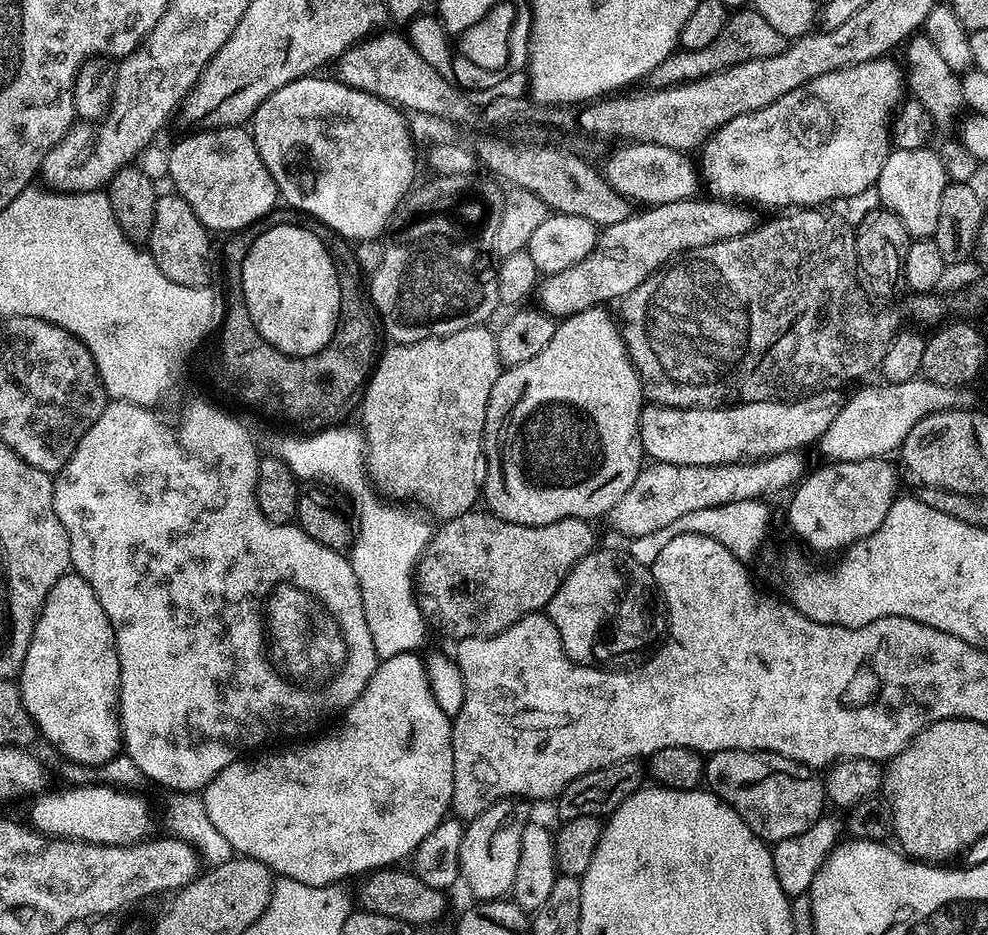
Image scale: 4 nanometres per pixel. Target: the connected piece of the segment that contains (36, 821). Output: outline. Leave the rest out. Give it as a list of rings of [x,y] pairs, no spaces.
[[[102,784],[68,788],[66,792],[41,795],[35,801],[31,827],[47,836],[62,836],[95,844],[134,844],[149,835],[148,808],[140,797],[128,793],[131,791]]]

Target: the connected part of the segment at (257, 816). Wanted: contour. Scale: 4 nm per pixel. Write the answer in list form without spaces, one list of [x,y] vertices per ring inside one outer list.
[[[399,650],[394,657],[380,660],[377,663],[370,682],[366,682],[366,690],[342,713],[340,725],[325,736],[296,742],[293,748],[284,748],[281,752],[268,752],[253,755],[251,758],[235,760],[218,778],[214,778],[202,789],[206,814],[210,814],[210,822],[226,838],[229,849],[233,853],[249,860],[257,860],[265,864],[277,877],[293,879],[315,888],[324,888],[327,884],[340,884],[347,876],[356,876],[359,872],[371,874],[381,868],[399,865],[415,853],[416,848],[449,815],[454,794],[454,746],[452,745],[452,720],[441,710],[434,694],[430,690],[428,675],[424,669],[424,660],[416,657],[412,650]]]

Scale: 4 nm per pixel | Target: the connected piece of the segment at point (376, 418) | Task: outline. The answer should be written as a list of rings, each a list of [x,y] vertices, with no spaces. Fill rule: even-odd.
[[[488,326],[467,328],[458,330],[458,334],[435,336],[413,344],[393,343],[388,346],[392,348],[379,353],[358,416],[364,419],[366,471],[373,489],[381,497],[392,502],[413,500],[429,512],[429,517],[437,516],[440,522],[477,507],[486,478],[486,458],[482,451],[486,406],[490,402],[490,390],[494,390],[494,382],[498,382],[502,371],[496,332],[490,329]]]

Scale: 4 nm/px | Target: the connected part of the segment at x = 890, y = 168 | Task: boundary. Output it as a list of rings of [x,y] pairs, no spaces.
[[[925,146],[918,150],[896,148],[889,151],[886,166],[882,166],[882,174],[878,174],[875,186],[881,205],[902,218],[902,226],[906,226],[909,237],[926,240],[935,237],[938,230],[942,190],[946,190],[949,182],[946,170],[942,170],[939,151]]]

